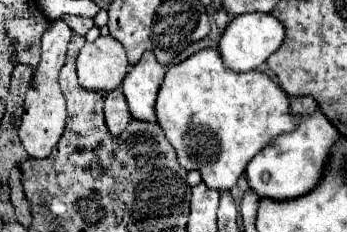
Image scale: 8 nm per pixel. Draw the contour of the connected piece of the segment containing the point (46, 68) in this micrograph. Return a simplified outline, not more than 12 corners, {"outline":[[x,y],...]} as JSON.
{"outline":[[50,23],[28,87],[20,141],[48,157],[64,133],[58,85],[72,31]]}

